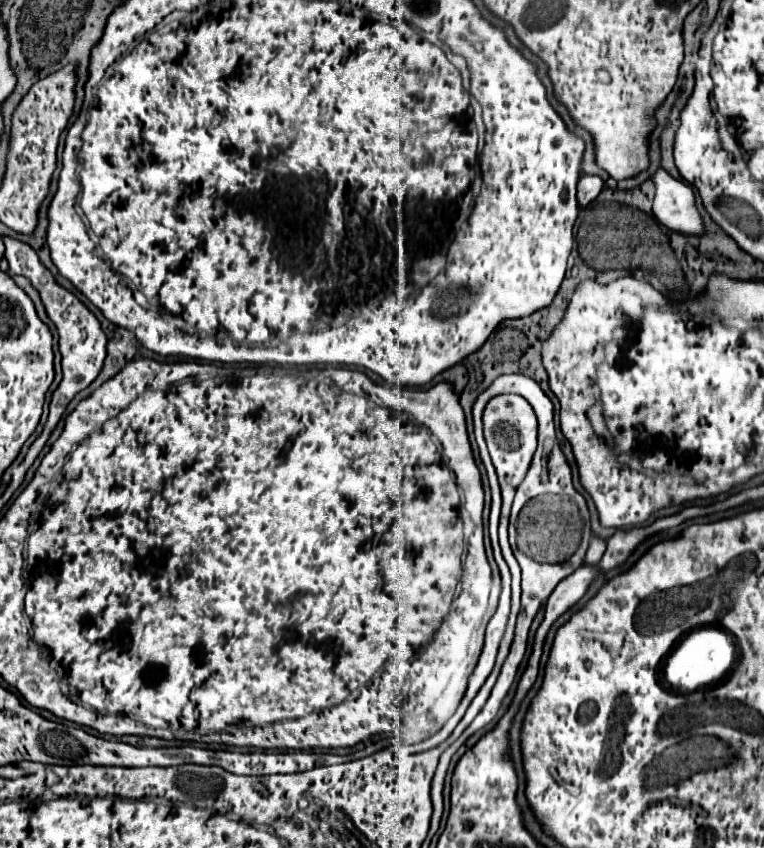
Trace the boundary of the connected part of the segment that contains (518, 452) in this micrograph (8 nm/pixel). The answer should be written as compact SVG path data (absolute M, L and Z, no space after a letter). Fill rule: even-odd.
M500 394L494 396L486 408L484 408L484 438L492 456L492 464L496 468L498 480L500 480L500 488L502 488L502 506L512 506L512 498L516 488L520 486L520 482L526 476L526 470L530 466L532 454L536 450L536 416L532 406L516 394Z

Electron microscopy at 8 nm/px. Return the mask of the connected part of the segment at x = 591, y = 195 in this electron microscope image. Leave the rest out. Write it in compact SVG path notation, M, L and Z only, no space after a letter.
M584 174L578 182L578 202L580 202L580 206L588 206L600 194L602 186L604 186L604 182L598 176Z

